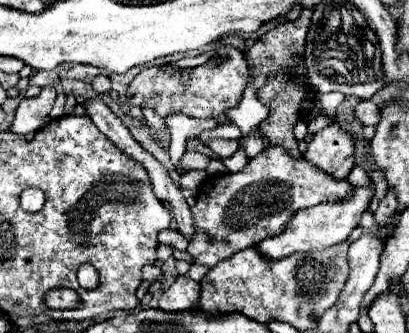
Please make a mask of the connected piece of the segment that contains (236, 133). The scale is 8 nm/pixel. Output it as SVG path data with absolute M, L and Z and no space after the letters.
M230 123L230 125L220 125L214 129L208 129L208 131L200 133L198 139L202 139L204 145L208 145L210 139L240 139L240 135L242 135L242 131L234 123Z

